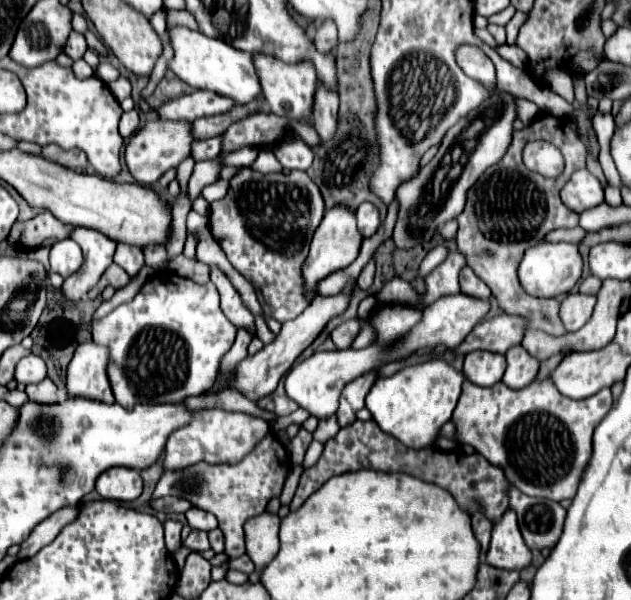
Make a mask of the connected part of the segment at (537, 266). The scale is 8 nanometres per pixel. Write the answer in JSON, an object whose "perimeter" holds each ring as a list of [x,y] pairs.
{"perimeter":[[[538,243],[526,249],[518,267],[518,279],[522,289],[534,297],[558,297],[574,289],[582,275],[582,257],[572,243]]]}

